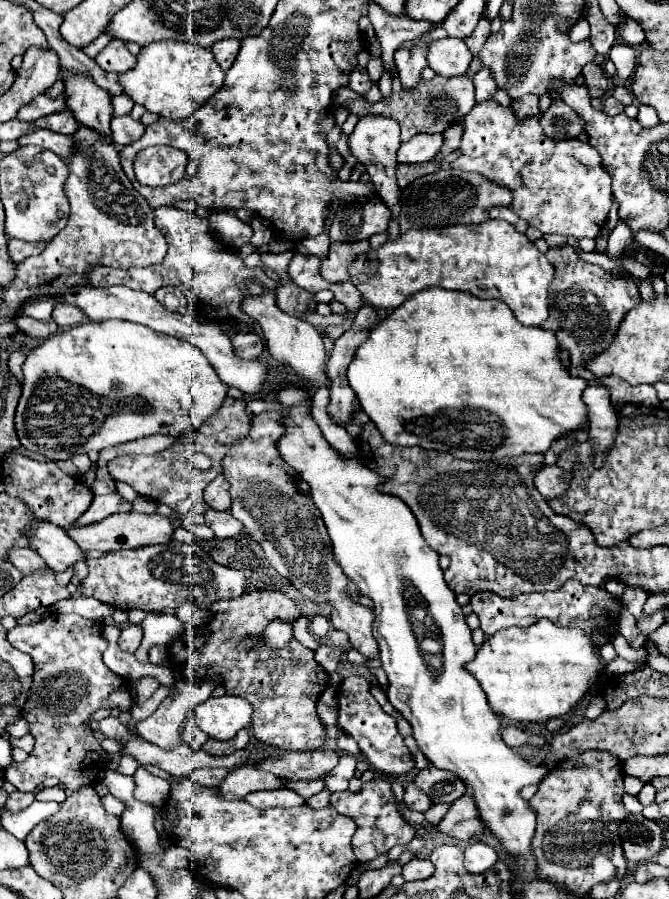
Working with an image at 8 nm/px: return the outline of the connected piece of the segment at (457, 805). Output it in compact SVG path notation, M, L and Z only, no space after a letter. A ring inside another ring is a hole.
M464 793L460 801L454 801L446 817L440 821L438 829L446 835L458 837L458 839L472 839L474 835L480 835L484 831L484 821L480 821L480 815L476 813L476 801L472 801L470 793Z

